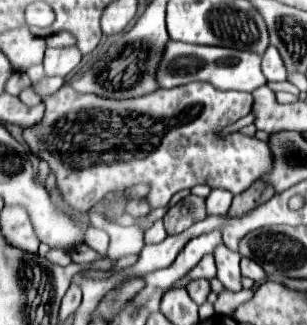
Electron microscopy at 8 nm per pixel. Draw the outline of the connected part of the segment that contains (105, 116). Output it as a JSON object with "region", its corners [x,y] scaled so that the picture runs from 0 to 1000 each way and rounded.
{"region":[[[629,249],[564,274],[511,274],[498,292],[368,311],[257,292],[205,262],[140,317],[153,329],[140,372],[88,391],[75,422],[101,465],[179,526],[205,612],[264,655],[349,594],[446,563],[492,569],[479,612],[498,643],[544,631],[577,588],[629,569],[720,575],[779,600],[883,520],[866,434],[775,403],[717,418],[720,397],[811,354],[818,286],[720,280],[687,255]]]}

